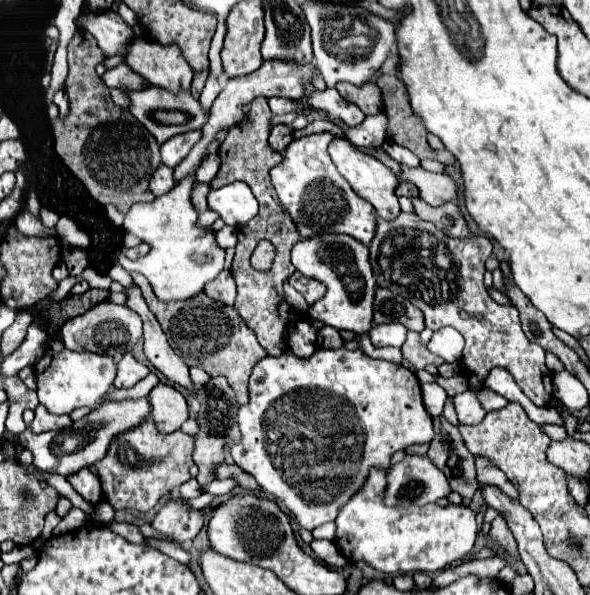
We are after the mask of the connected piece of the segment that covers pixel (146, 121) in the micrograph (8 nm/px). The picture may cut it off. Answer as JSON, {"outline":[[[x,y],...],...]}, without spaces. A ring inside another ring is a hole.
{"outline":[[[150,86],[140,92],[128,92],[128,96],[132,100],[132,106],[130,106],[132,116],[158,140],[158,144],[164,144],[168,138],[172,138],[176,134],[182,134],[188,130],[198,130],[208,120],[208,114],[202,110],[200,102],[192,98],[190,92],[172,94],[164,88]],[[158,110],[180,110],[188,116],[188,122],[178,124],[178,126],[160,124],[152,118]]]}

